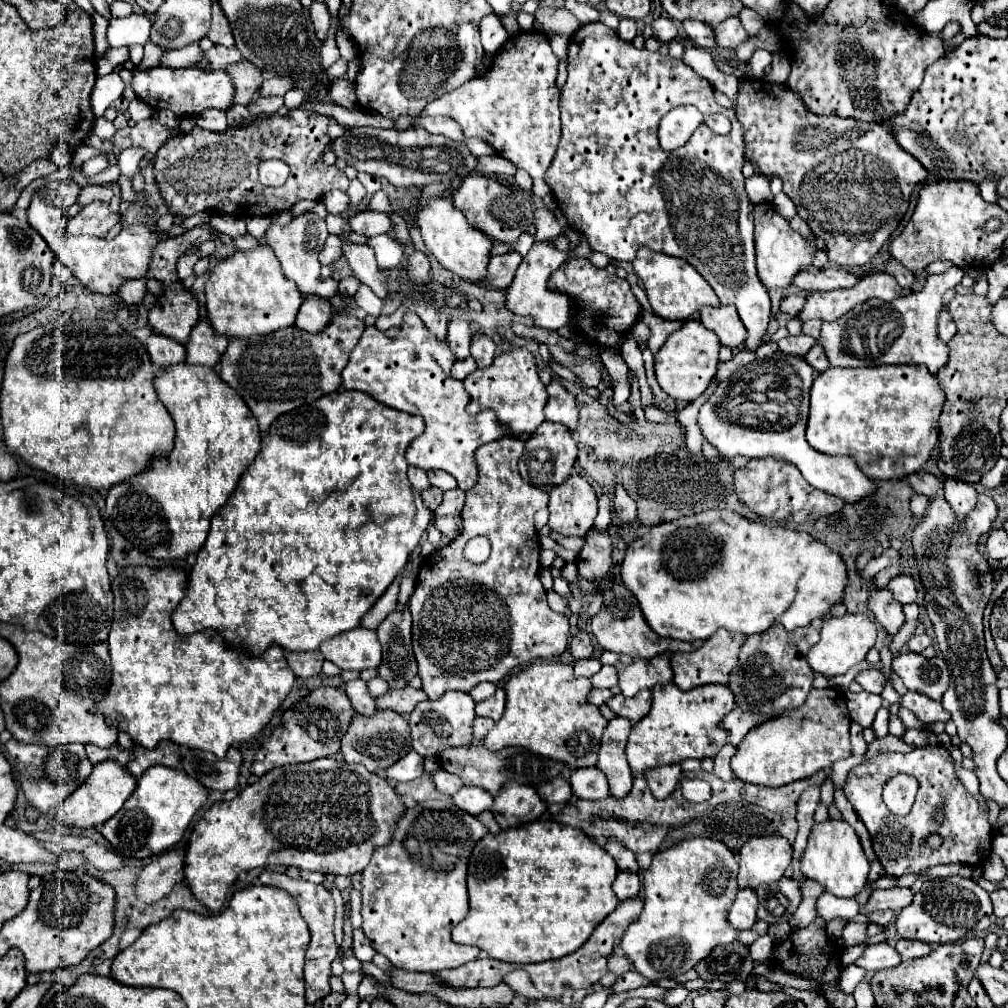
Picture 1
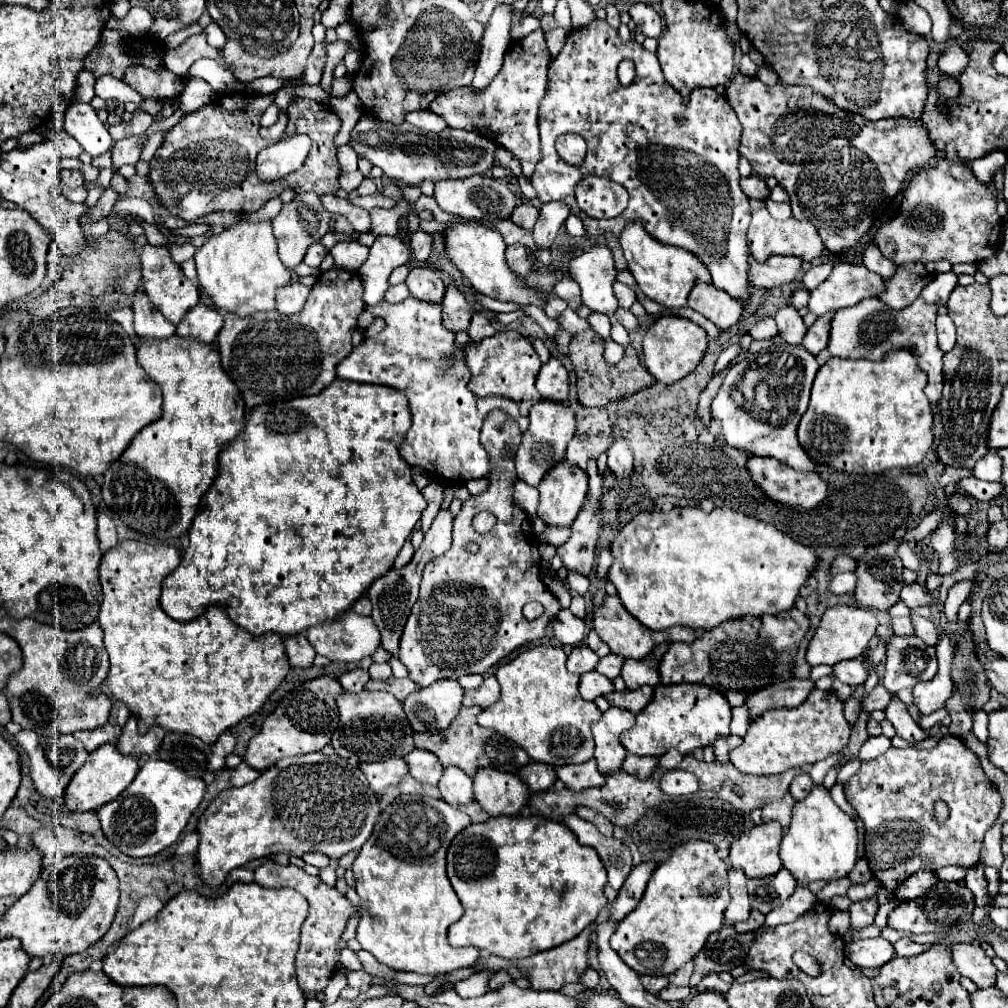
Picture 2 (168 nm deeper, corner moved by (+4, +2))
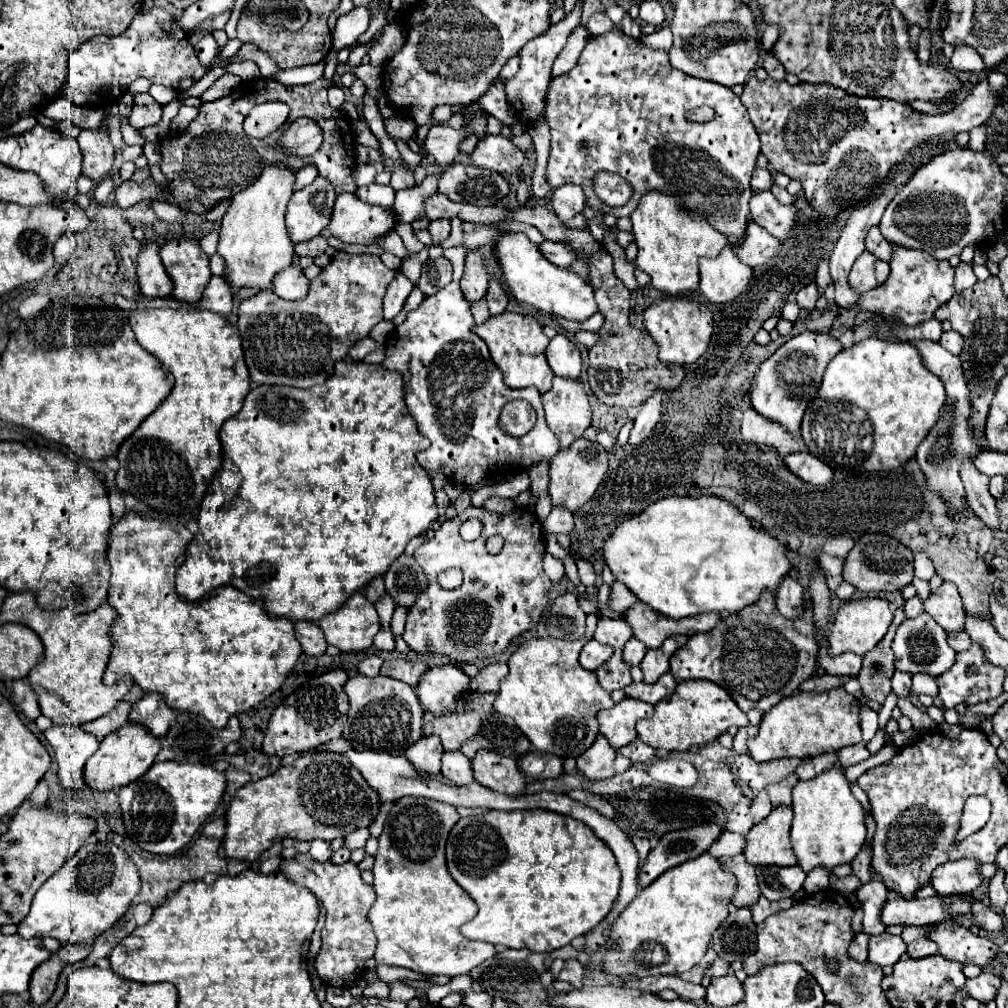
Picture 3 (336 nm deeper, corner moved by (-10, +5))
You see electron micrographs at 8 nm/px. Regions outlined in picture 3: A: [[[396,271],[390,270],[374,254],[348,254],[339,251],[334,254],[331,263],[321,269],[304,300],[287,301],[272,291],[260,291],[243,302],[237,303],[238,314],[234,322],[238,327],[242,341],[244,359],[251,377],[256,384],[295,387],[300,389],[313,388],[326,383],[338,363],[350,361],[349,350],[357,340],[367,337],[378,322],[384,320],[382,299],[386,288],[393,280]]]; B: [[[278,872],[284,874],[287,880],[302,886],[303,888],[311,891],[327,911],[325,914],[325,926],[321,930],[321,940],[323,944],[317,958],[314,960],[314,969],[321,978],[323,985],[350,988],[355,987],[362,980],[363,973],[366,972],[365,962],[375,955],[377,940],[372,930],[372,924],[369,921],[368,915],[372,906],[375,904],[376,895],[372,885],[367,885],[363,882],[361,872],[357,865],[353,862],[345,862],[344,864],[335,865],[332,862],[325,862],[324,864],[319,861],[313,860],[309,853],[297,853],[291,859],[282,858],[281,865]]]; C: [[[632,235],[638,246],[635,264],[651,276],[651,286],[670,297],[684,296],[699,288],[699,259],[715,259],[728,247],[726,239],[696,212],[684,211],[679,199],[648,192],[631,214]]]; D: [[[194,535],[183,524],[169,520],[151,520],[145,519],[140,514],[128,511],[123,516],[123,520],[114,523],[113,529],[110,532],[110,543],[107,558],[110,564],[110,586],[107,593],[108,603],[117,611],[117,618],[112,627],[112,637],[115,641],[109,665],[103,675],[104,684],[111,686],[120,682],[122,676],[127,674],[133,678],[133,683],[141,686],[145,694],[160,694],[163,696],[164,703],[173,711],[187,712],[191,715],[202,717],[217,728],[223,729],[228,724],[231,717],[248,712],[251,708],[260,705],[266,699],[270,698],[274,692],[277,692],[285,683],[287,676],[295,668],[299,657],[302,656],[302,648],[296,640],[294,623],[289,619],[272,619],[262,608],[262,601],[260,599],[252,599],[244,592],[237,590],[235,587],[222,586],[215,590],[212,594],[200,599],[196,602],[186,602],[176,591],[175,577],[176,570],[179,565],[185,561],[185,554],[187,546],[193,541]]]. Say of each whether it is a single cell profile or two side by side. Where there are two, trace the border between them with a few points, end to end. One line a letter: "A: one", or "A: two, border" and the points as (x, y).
A: one
B: one
C: one
D: one

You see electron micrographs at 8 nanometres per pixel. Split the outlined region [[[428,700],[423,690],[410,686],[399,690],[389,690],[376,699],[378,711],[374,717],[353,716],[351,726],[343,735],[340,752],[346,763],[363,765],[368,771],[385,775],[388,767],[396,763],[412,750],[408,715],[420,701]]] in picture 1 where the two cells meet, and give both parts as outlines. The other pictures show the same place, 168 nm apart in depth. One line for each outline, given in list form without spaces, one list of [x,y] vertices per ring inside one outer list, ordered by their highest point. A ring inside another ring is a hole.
[[[410,686],[399,690],[389,690],[376,699],[376,708],[378,710],[391,710],[399,713],[403,718],[408,718],[416,705],[420,701],[428,700],[427,694],[423,690],[418,690]]]
[[[378,710],[374,717],[356,714],[340,743],[340,752],[346,763],[363,765],[368,771],[380,775],[385,775],[388,767],[411,750],[409,722],[401,714],[391,710]]]

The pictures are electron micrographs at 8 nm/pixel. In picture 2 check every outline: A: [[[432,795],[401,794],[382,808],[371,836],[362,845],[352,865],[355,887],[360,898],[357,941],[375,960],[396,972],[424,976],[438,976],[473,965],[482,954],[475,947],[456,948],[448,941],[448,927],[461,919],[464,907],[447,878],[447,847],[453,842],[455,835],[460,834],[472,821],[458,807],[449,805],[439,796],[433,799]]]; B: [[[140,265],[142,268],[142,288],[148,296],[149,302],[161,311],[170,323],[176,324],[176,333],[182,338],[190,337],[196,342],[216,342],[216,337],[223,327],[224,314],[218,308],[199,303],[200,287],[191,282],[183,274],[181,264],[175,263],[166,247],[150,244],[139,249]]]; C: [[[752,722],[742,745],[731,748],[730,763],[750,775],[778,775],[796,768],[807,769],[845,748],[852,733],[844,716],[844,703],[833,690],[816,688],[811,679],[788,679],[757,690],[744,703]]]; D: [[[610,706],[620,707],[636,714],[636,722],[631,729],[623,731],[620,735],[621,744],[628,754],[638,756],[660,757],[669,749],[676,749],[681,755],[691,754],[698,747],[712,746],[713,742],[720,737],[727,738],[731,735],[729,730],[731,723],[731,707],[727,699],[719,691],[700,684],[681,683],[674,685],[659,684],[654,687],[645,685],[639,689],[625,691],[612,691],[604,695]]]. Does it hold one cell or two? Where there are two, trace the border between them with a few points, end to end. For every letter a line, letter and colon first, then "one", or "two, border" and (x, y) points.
A: one
B: two, border (198, 303), (187, 310), (183, 317), (175, 323)
C: two, border (815, 687), (797, 706), (769, 708), (752, 720)
D: two, border (654, 688), (650, 700), (637, 714)

